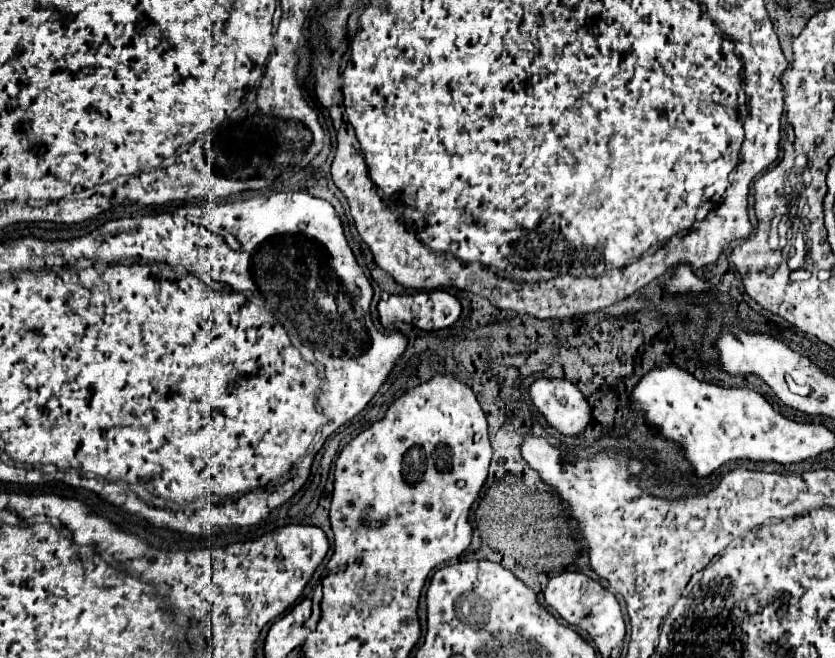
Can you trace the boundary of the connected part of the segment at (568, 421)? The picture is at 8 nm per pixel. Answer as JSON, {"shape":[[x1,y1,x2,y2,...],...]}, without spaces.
{"shape":[[538,378,528,394,546,422,564,436,582,436,592,418,584,394,564,378]]}

